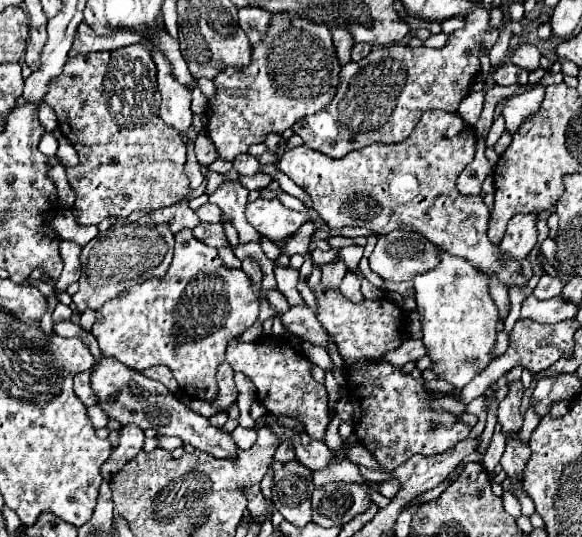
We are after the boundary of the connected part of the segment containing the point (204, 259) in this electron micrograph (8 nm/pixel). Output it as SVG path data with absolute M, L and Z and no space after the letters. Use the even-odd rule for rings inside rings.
M192 231L176 233L174 239L174 257L166 271L166 277L134 285L128 291L120 293L116 299L108 301L102 309L96 311L92 335L98 339L102 355L116 357L130 369L166 365L172 369L180 389L186 391L186 395L212 401L218 391L216 371L224 361L226 345L254 325L260 313L260 301L258 293L252 291L252 281L248 279L248 275L238 269L228 269L218 257L218 251L198 241Z

